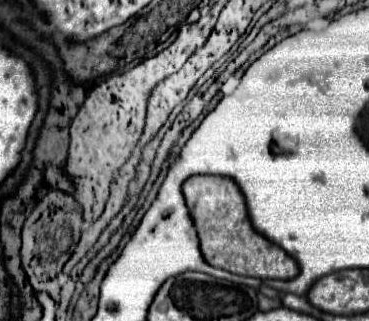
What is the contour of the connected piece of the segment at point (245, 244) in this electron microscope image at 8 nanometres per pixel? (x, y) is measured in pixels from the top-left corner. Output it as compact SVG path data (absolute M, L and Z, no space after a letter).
M190 176L182 184L182 194L200 238L200 252L210 266L260 280L290 280L298 274L296 260L252 228L246 214L246 200L234 180L222 176Z

